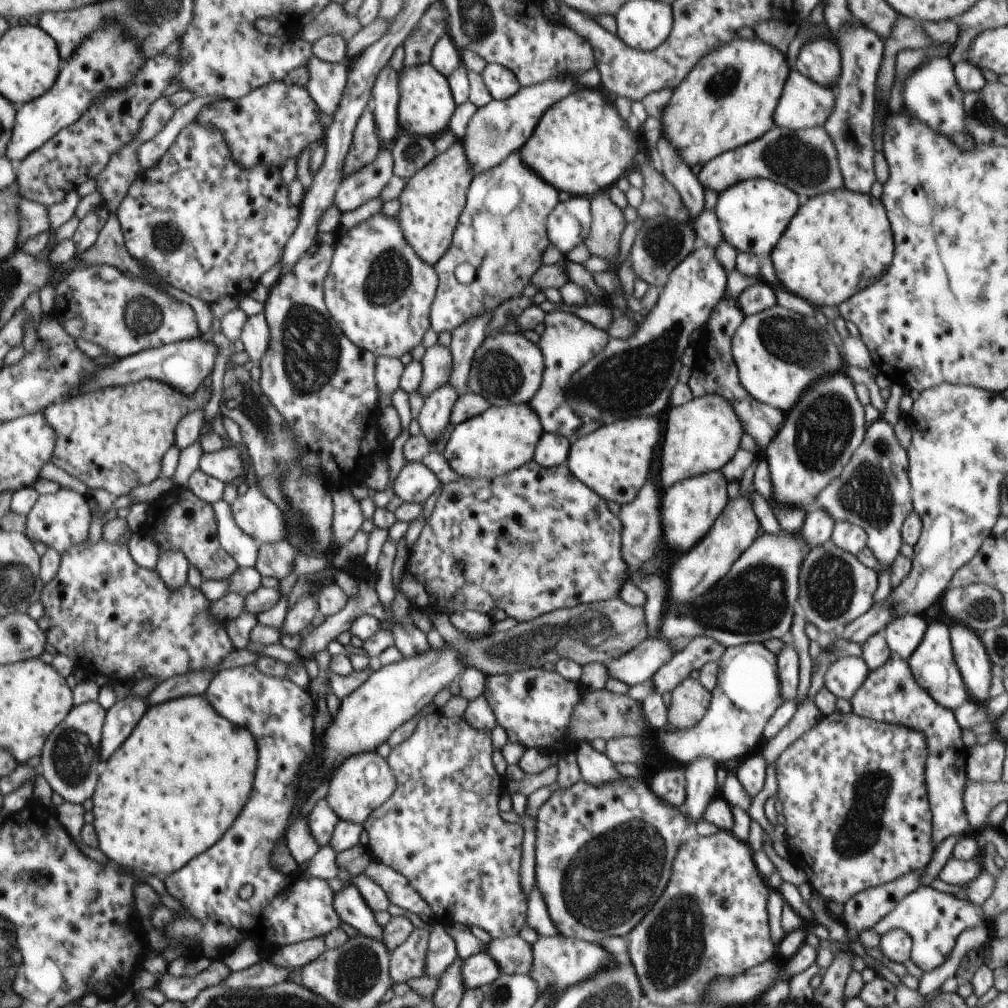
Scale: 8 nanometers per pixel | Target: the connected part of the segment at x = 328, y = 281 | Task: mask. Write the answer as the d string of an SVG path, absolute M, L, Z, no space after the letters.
M381 212L376 213L366 222L361 222L357 226L353 227L347 232L339 230L339 237L336 241L335 251L331 260L331 265L328 274L324 280L324 302L326 303L328 312L332 315L332 318L337 322L337 325L344 331L344 334L354 343L359 346L362 350L369 350L373 352L377 357L387 356L399 358L404 356L406 352L412 352L418 344L422 342L424 334L428 328L431 327L429 321L429 310L431 304L434 302L436 289L439 283L438 275L436 274L435 268L423 261L417 254L416 251L406 242L404 238L398 218L388 217L383 215Z

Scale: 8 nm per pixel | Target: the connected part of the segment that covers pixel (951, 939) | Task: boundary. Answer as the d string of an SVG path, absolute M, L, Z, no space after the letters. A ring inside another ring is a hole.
M928 884L904 897L892 912L883 916L873 926L873 929L881 937L894 929L905 930L913 938L912 962L925 973L929 973L948 960L961 932L984 924L990 925L990 922L985 920L982 905L976 905L968 899L960 899L950 893L938 891Z

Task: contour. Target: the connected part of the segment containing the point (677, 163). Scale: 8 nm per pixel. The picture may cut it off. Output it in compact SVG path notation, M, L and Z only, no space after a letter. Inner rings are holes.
M663 136L659 138L656 144L659 155L664 165L663 175L672 183L672 186L682 197L684 206L690 213L690 226L698 218L698 215L704 211L704 190L699 183L698 177L692 173L692 169L681 159L677 150Z

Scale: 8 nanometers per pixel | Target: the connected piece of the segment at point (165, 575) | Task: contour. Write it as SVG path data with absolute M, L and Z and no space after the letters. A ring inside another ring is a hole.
M162 550L155 566L157 575L170 590L178 590L187 583L190 564L180 551Z

